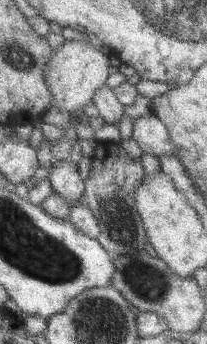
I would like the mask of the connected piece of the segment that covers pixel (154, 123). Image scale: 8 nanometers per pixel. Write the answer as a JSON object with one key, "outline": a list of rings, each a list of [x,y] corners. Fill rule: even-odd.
{"outline":[[[154,112],[137,118],[133,139],[138,142],[144,153],[156,156],[176,155],[177,147],[169,127]]]}

